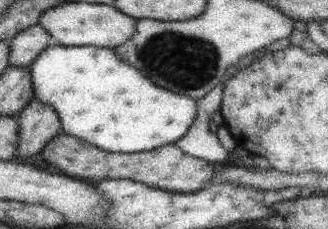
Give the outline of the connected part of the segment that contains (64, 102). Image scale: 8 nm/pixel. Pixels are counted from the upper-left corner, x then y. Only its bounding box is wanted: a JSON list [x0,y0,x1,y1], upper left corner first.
[27,46,197,153]

